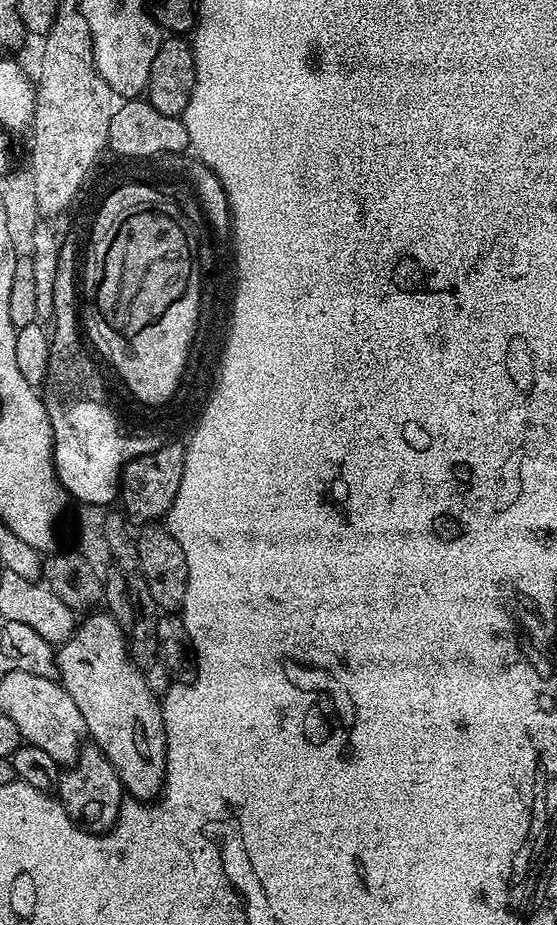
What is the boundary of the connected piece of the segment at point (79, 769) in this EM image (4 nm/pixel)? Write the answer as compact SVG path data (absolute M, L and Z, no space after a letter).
M91 742L85 743L76 761L63 769L58 785L60 803L64 805L73 822L86 832L107 834L120 817L120 805L125 796L124 787L120 784L114 766L110 766L103 750Z

